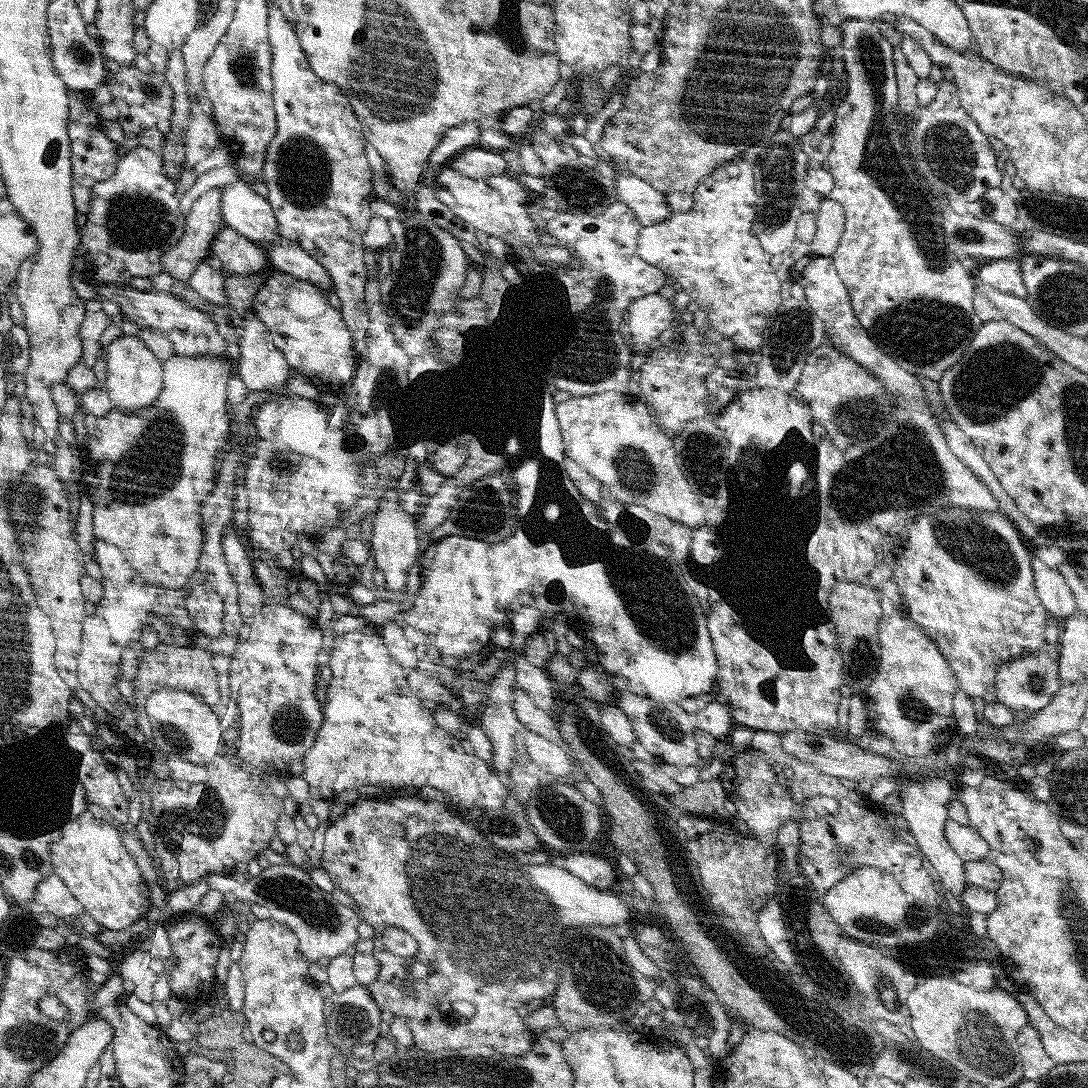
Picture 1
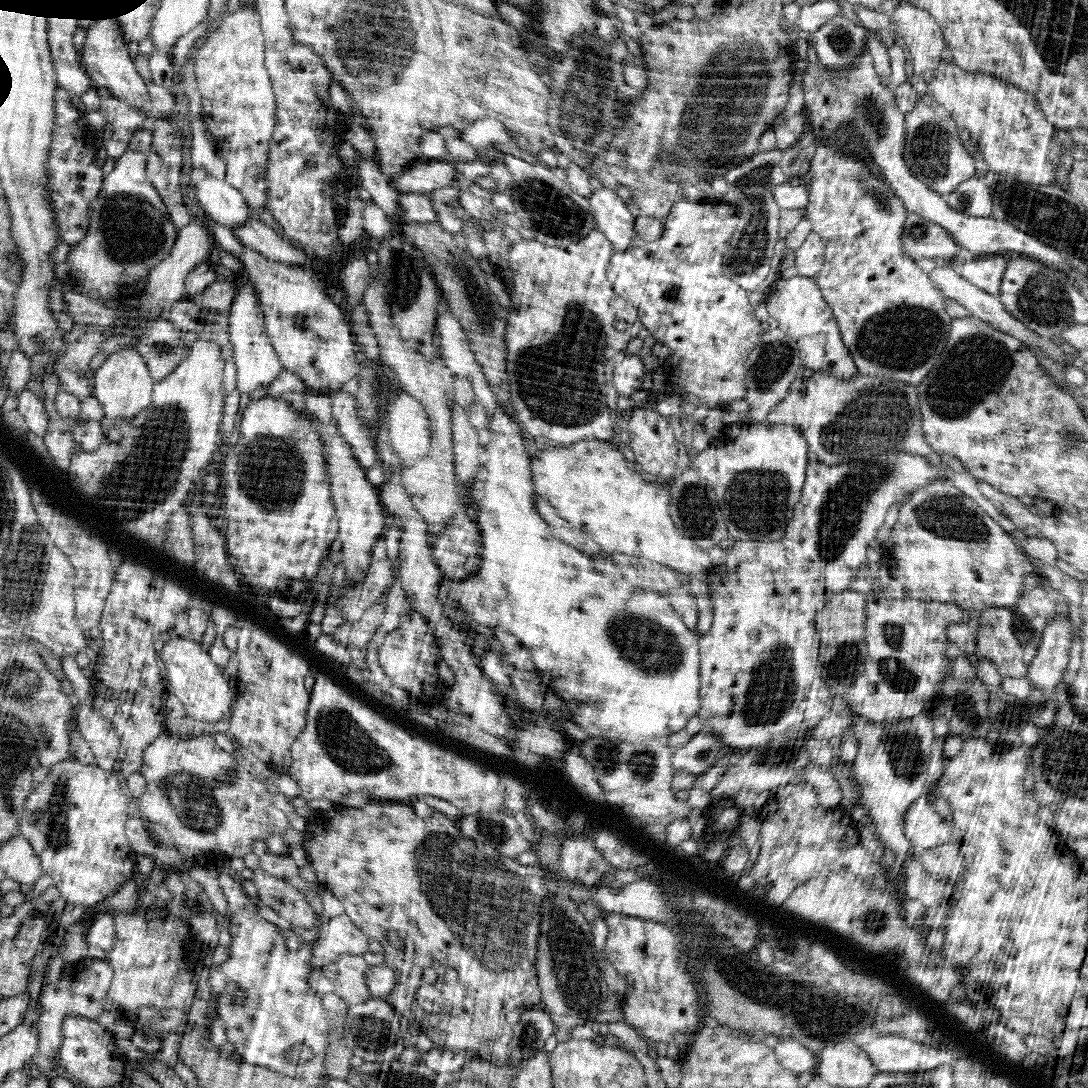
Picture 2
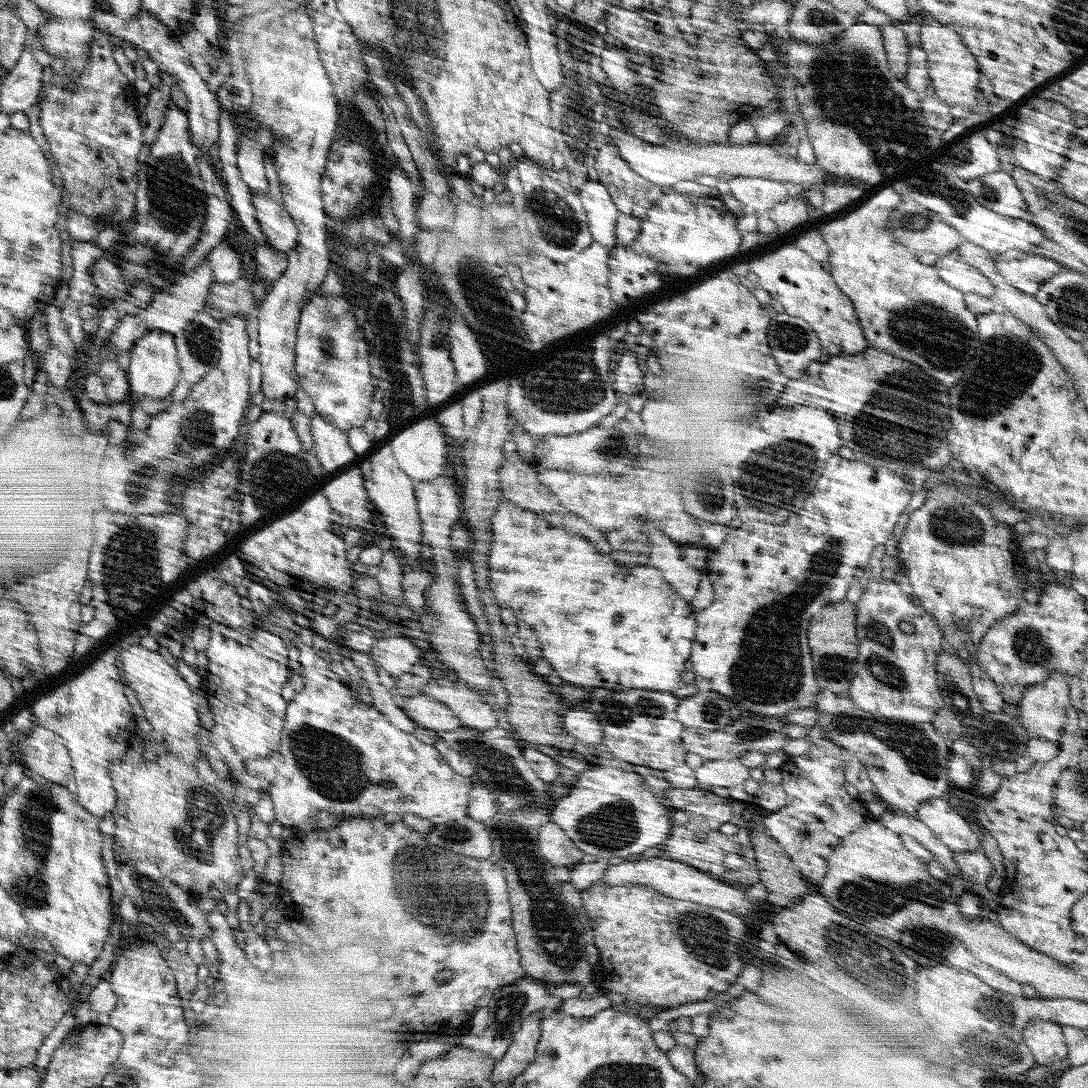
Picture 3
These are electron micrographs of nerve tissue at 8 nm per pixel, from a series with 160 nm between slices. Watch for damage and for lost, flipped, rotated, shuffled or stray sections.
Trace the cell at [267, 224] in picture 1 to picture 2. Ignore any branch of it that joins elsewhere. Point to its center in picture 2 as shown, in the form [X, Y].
[226, 205]

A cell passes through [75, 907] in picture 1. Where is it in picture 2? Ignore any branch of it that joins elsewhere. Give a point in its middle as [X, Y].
[16, 857]

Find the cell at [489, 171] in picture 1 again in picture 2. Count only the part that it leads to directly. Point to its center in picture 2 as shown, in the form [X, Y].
[422, 178]

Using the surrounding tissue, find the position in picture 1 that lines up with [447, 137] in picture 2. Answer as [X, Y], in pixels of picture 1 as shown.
[475, 135]

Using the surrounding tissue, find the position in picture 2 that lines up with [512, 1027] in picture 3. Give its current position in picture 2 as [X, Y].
[529, 1054]

